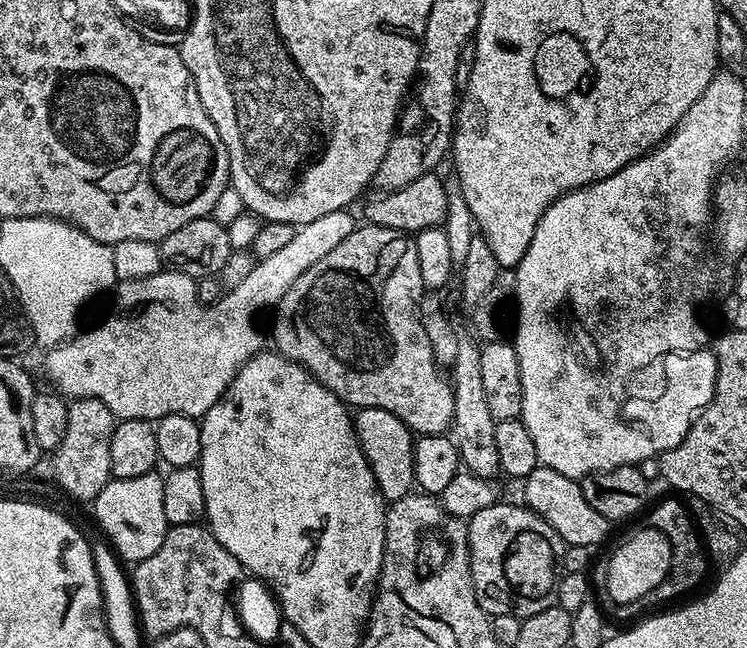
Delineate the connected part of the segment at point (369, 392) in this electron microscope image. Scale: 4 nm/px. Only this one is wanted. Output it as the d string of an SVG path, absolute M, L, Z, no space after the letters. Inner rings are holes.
M365 223L352 231L346 242L334 246L326 258L318 258L282 297L274 312L275 351L301 364L353 409L390 410L394 418L402 418L412 433L421 436L447 433L452 427L454 394L449 377L440 376L441 365L434 358L430 338L420 320L420 302L425 292L415 239L407 232Z

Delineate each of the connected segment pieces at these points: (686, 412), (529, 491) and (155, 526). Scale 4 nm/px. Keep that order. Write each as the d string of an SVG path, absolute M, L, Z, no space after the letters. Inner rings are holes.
M703 348L694 352L694 358L674 358L672 356L668 360L668 374L670 374L670 382L674 384L674 392L670 392L666 398L668 400L666 406L670 406L670 412L664 412L664 410L658 412L656 406L652 406L648 402L642 402L642 406L638 406L638 402L632 402L628 406L628 414L642 418L650 424L650 428L656 428L654 440L658 446L673 448L682 442L682 438L686 438L696 417L714 398L716 393L716 353L708 348Z
M538 466L529 476L524 477L522 487L523 503L531 512L538 514L538 518L554 526L554 530L558 530L558 534L564 539L565 545L586 546L592 550L595 549L595 544L600 544L607 538L610 521L598 514L598 510L594 510L590 502L586 502L586 494L582 494L579 480L566 478L566 474L558 474L558 470L553 468Z
M153 470L138 478L112 478L94 501L96 520L105 532L107 543L111 544L121 561L139 562L150 558L166 538L170 527L166 509L162 507L164 476Z

